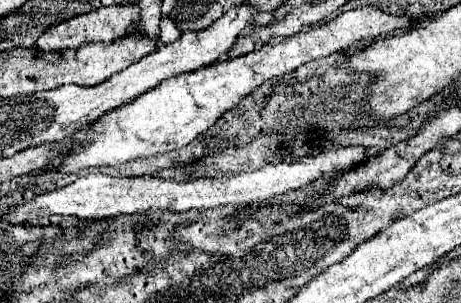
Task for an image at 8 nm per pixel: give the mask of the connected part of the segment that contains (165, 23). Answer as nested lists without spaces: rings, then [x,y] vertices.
[[[170,17],[160,19],[160,41],[162,43],[174,43],[180,39],[180,35],[182,35],[182,31],[178,29],[176,21],[172,21]]]

